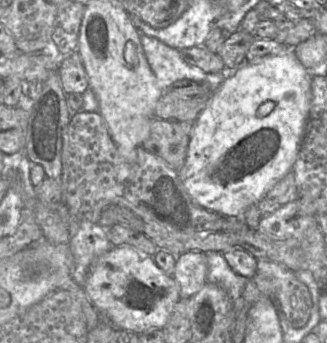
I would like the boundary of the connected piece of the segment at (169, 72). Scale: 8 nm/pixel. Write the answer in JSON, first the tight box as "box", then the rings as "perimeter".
{"box":[140,34,229,91],"perimeter":[[[141,34],[140,40],[157,84],[164,91],[175,81],[182,79],[219,87],[229,72],[206,73],[201,68],[187,63],[179,50],[159,39]]]}

